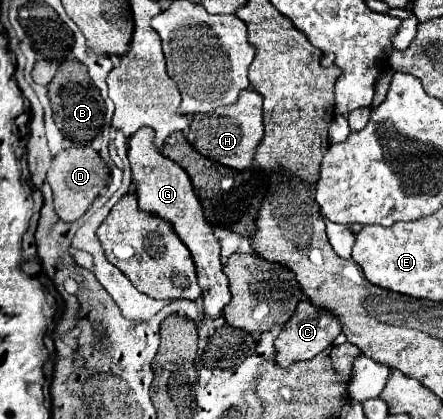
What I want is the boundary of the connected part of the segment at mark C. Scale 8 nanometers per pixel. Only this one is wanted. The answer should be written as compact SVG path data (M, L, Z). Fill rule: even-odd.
M305 299L297 305L293 317L283 325L281 333L275 339L275 351L277 351L275 361L281 367L289 367L293 361L313 359L317 353L321 353L325 347L329 347L339 333L341 333L341 323L333 315L329 315L329 311L317 309Z

